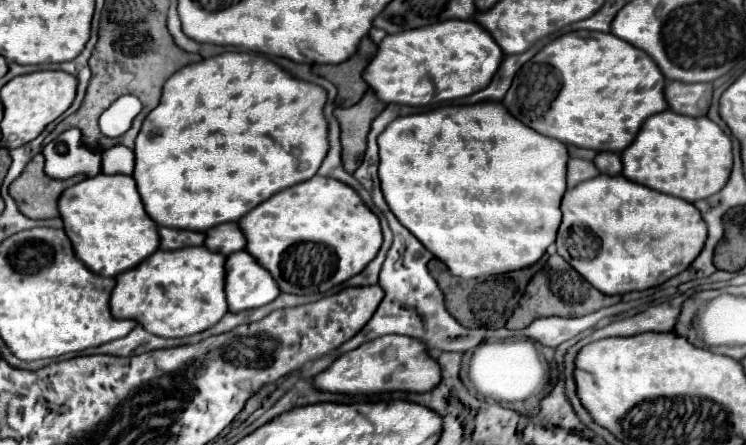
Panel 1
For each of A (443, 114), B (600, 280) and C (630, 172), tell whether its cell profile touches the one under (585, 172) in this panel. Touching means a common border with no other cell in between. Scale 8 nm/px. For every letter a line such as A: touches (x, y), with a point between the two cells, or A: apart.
A: touches (566, 171)
B: touches (584, 181)
C: apart

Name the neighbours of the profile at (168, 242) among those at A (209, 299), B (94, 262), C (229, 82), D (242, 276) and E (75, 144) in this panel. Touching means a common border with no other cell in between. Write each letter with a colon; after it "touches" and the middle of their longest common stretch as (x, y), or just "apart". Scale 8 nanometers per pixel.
A: touches (181, 248)
B: touches (159, 237)
C: touches (181, 228)
D: apart
E: apart

